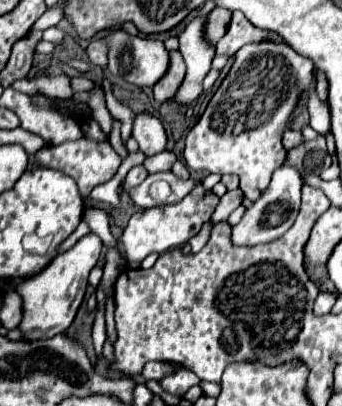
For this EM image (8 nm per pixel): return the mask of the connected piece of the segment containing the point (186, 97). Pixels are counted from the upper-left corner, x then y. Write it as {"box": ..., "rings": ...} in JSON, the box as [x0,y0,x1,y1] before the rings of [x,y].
{"box":[174,16,216,104],"rings":[[[206,16],[194,18],[186,26],[186,30],[178,36],[180,52],[184,56],[188,72],[174,98],[176,104],[188,104],[202,94],[202,80],[206,78],[206,74],[212,66],[216,48],[210,46],[210,42],[206,42],[206,38],[202,38],[202,26],[206,26]]]}

